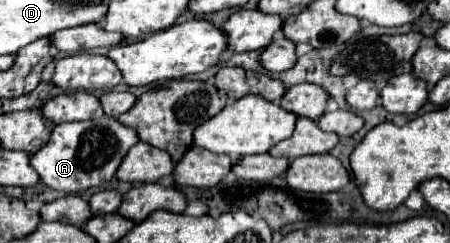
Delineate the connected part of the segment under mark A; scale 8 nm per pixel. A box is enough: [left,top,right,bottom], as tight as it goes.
[29,115,137,193]

